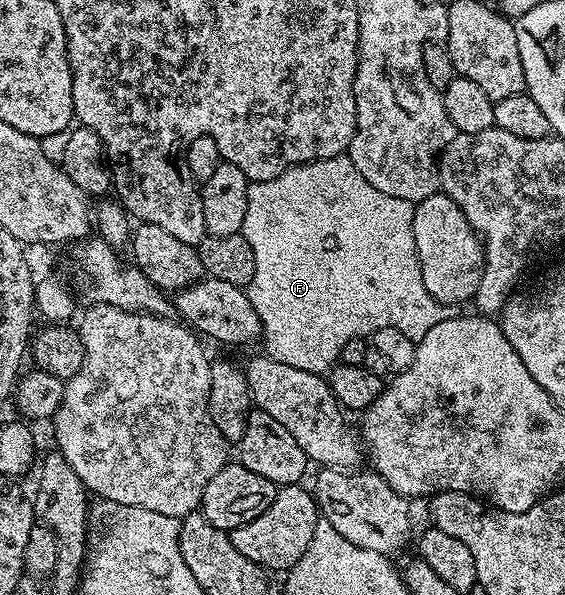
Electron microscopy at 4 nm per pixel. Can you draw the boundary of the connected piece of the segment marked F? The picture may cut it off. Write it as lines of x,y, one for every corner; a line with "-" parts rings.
349,155
329,157
319,161
310,161
307,165
295,165
284,170
280,176
271,181
255,181
248,191
248,211
244,215
244,227
241,235
246,237
255,256
255,277
248,286
250,302
256,307
256,315
262,320
261,340
266,341
265,356
276,359
280,363
288,363
288,367
300,367
300,371
312,371
325,374
334,368
341,355
341,348
349,340
363,337
373,338
380,327
396,327
408,339
418,342
428,335
436,323
444,323
444,319
455,316
456,309
452,305
442,305
432,295
428,295
428,287
424,287
424,279
420,271
420,259
416,255
416,239
412,235
412,219
415,202
396,199
392,195
384,195
384,191
376,191
360,171
352,163

